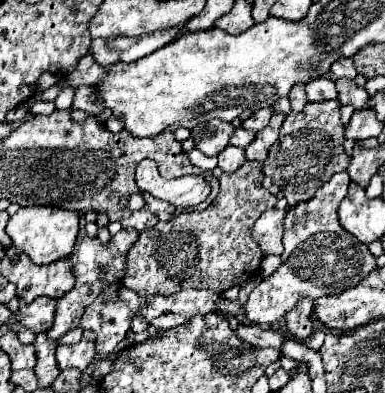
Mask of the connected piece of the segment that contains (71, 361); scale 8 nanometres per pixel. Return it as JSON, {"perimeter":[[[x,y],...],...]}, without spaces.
{"perimeter":[[[82,339],[78,345],[58,345],[58,349],[56,349],[58,369],[64,371],[64,369],[76,367],[80,371],[86,371],[90,367],[94,355],[96,355],[94,343],[86,341],[86,339]]]}

